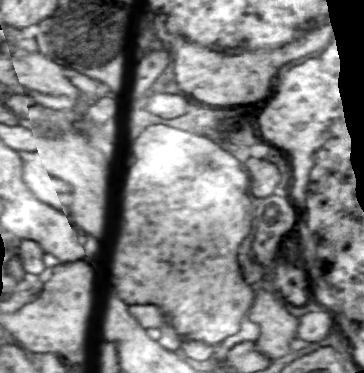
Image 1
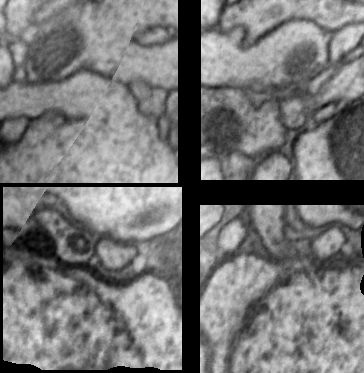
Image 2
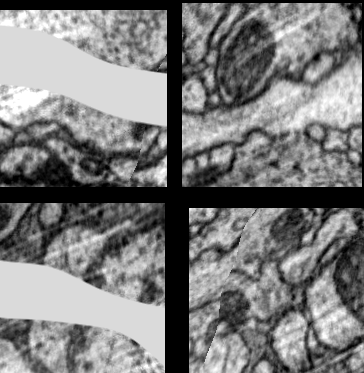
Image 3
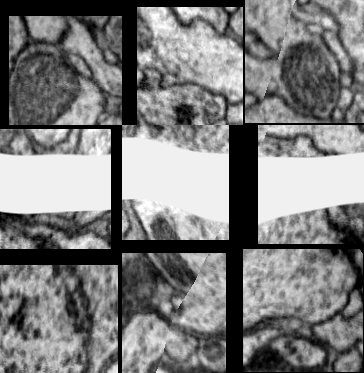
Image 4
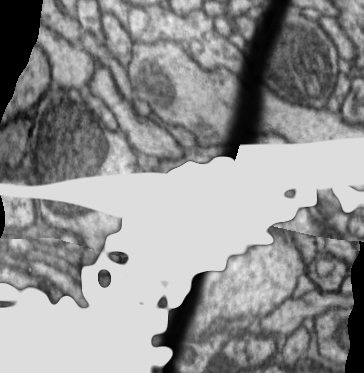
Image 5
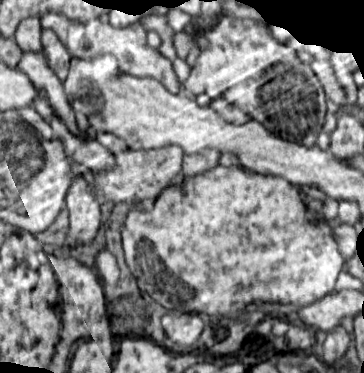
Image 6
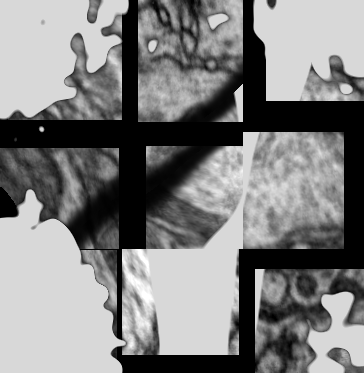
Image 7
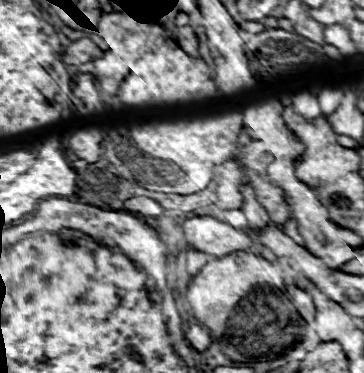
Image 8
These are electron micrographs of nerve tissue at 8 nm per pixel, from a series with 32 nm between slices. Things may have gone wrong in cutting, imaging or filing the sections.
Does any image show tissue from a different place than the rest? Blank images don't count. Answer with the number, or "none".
none

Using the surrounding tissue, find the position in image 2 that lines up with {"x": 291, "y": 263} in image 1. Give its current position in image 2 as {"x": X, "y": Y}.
{"x": 25, "y": 236}

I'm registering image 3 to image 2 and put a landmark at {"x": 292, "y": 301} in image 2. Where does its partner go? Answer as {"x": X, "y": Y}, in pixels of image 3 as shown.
{"x": 127, "y": 270}

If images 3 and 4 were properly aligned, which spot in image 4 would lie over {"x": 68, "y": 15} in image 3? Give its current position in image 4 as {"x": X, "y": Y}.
{"x": 276, "y": 266}

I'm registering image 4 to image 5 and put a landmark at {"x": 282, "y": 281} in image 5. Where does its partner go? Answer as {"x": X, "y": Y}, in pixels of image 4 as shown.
{"x": 334, "y": 293}

